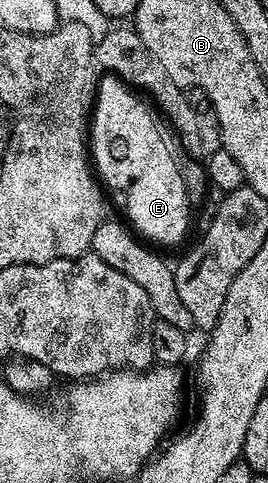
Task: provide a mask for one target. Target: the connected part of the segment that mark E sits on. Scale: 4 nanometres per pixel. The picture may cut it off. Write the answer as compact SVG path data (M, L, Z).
M116 76L98 81L91 115L91 158L100 181L110 191L118 190L125 197L132 229L150 243L173 246L183 241L189 230L191 207L183 188L183 176L179 176L179 168L171 160L170 143L165 142L157 127L158 115L144 97L136 96L141 97Z

